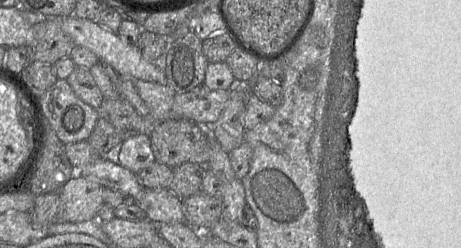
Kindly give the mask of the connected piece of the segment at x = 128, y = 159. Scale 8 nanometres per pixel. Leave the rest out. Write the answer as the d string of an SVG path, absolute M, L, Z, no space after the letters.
M130 133L114 152L115 161L137 174L155 162L149 133Z

